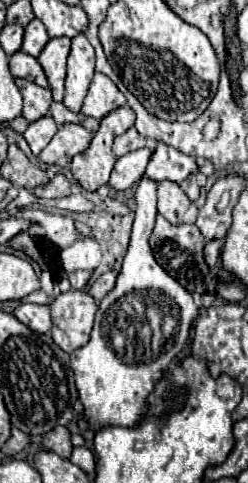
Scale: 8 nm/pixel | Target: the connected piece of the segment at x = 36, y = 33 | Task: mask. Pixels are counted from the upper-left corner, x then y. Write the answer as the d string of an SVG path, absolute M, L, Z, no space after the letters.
M33 19L27 27L25 27L25 37L23 37L23 47L21 51L33 55L33 57L39 57L39 53L43 51L43 47L47 45L49 41L49 35L47 35L47 29L45 25L39 21L39 19Z

